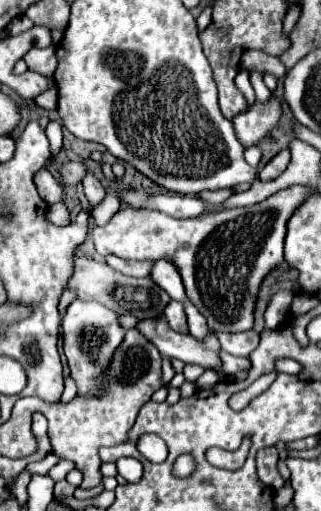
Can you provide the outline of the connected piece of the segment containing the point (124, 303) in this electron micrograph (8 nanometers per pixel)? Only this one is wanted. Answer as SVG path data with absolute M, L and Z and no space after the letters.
M76 257L74 275L68 281L68 289L76 289L80 299L94 299L104 303L108 309L112 309L118 315L134 315L140 319L160 317L164 313L164 307L170 303L170 295L162 287L158 287L150 277L134 279L114 271L106 263L98 263L88 257Z

